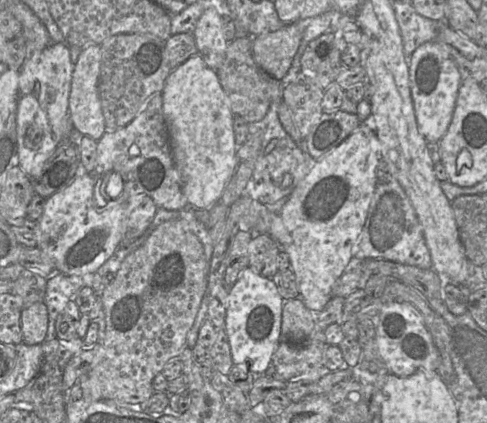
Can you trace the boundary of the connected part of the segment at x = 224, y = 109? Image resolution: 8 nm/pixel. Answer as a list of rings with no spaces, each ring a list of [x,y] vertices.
[[[199,53],[171,70],[161,96],[172,157],[189,207],[210,210],[220,202],[237,165],[238,145],[235,141],[233,125],[235,115],[231,110],[230,100],[220,84],[216,71],[206,65]]]

